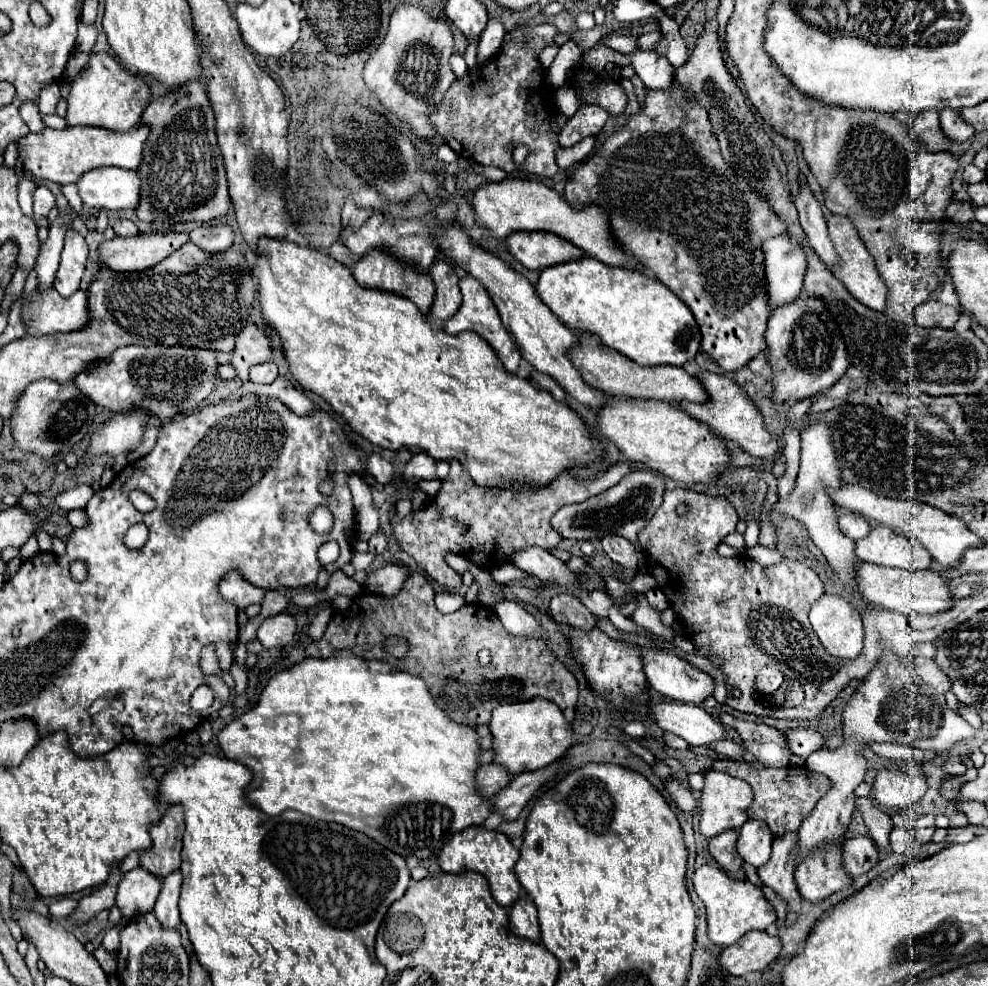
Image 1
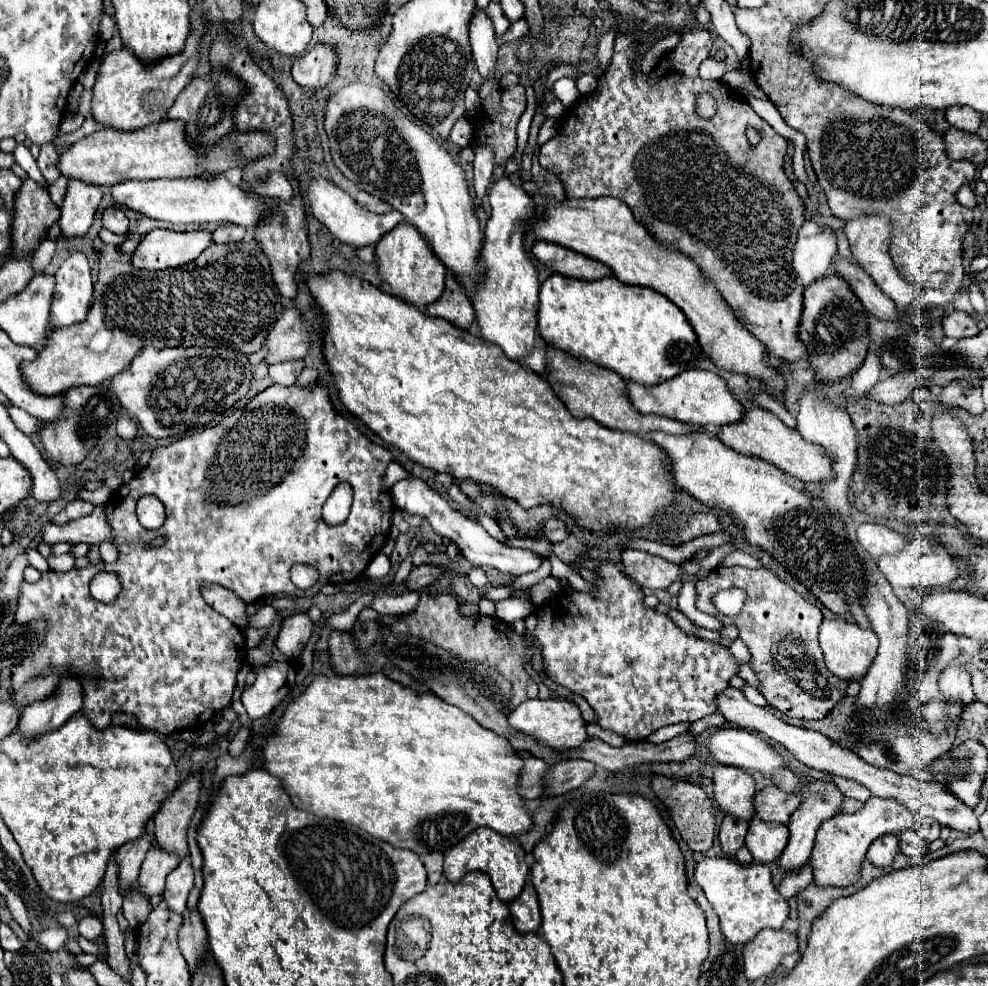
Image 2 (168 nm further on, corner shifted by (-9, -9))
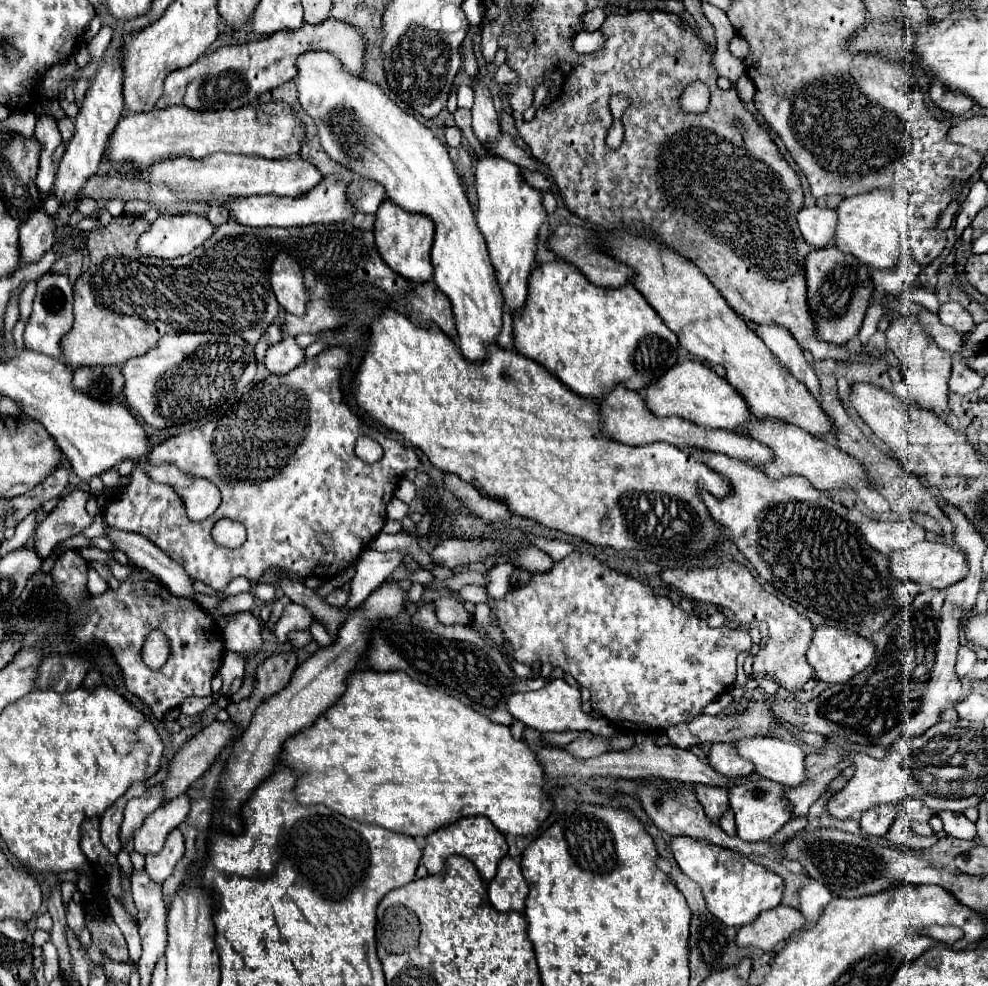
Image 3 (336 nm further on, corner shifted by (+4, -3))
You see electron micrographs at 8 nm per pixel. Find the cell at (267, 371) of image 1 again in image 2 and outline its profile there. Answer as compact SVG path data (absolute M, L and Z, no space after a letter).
M287 360L287 362L279 362L279 364L271 364L269 366L269 376L273 378L275 384L293 386L303 368L305 368L303 360Z

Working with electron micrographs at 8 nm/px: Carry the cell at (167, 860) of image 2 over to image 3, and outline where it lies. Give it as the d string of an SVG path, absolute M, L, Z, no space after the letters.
M182 794L176 800L168 802L168 806L154 810L154 814L150 814L150 818L146 818L142 828L134 834L134 850L142 856L158 854L164 846L166 836L178 828L180 822L184 822L188 810L188 794Z

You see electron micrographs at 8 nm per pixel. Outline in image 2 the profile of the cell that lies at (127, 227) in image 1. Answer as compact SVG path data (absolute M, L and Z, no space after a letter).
M109 206L103 210L103 226L115 234L125 234L129 232L129 218L121 208Z

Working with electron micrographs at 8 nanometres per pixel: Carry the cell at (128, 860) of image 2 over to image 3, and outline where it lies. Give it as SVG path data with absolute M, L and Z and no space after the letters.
M160 784L154 786L150 792L146 792L144 796L140 798L132 798L126 808L124 808L124 822L122 822L122 828L120 828L120 842L126 844L132 834L140 828L140 822L152 814L162 802L162 792L160 792Z

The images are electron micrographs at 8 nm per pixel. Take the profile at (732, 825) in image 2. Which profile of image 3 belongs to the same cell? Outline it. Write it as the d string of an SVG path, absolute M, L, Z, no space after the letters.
M694 786L694 792L698 800L704 806L706 816L710 822L720 822L720 818L728 812L728 790L726 788L712 788L712 786Z

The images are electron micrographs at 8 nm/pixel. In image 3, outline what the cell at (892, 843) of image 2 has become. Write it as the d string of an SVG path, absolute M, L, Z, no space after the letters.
M876 806L876 808L870 808L868 812L862 814L860 828L862 828L862 832L866 836L882 838L882 836L886 836L888 828L892 826L894 816L896 816L896 808L894 806Z

